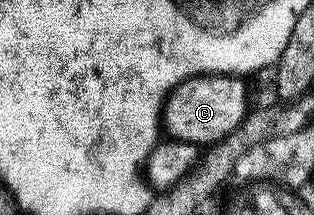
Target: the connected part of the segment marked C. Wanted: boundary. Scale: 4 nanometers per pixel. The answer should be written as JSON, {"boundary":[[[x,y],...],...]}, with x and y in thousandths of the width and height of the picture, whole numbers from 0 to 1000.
{"boundary":[[[685,340],[640,358],[605,358],[564,395],[529,460],[522,512],[522,600],[557,656],[608,656],[637,684],[666,684],[688,656],[707,656],[729,619],[752,609],[752,591],[780,553],[790,493],[783,493],[783,395],[768,353],[726,340]]]}

